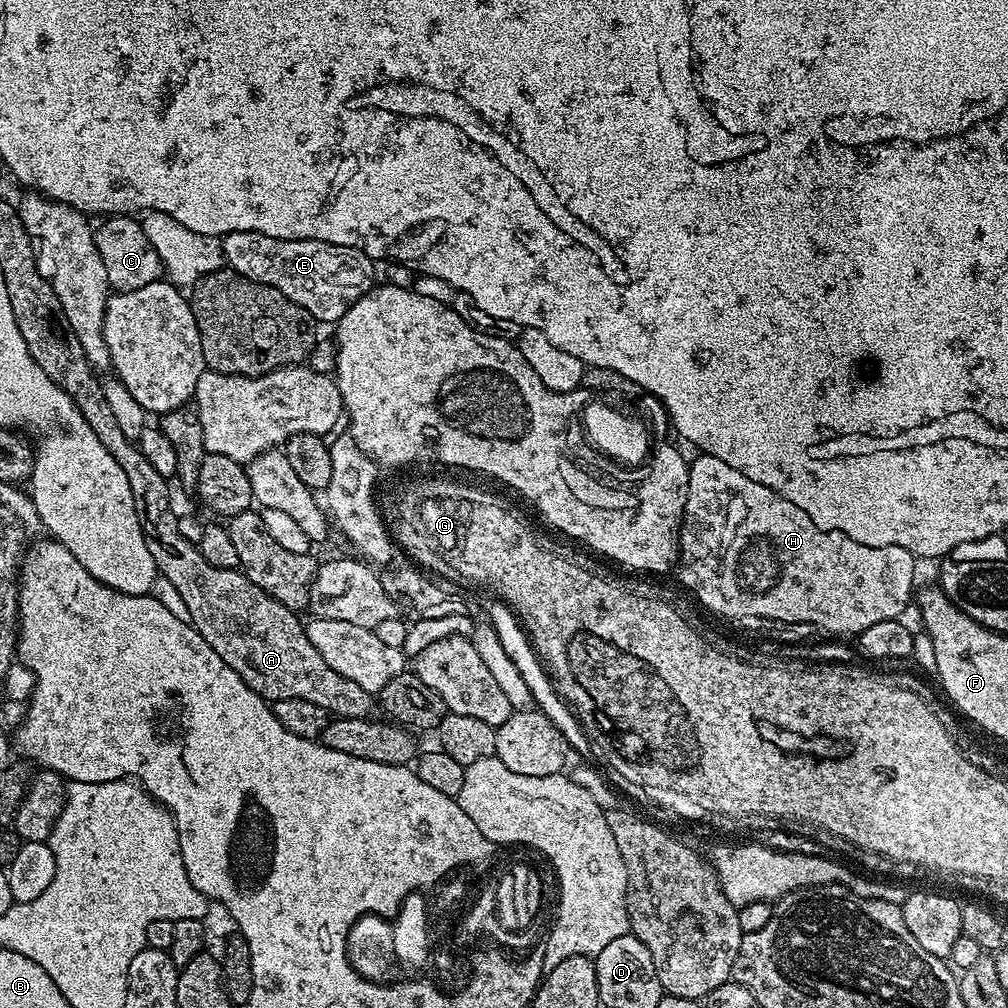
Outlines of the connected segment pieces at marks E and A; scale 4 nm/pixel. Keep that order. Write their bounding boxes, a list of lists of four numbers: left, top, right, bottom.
[[222,232,374,326],[145,508,373,719]]

